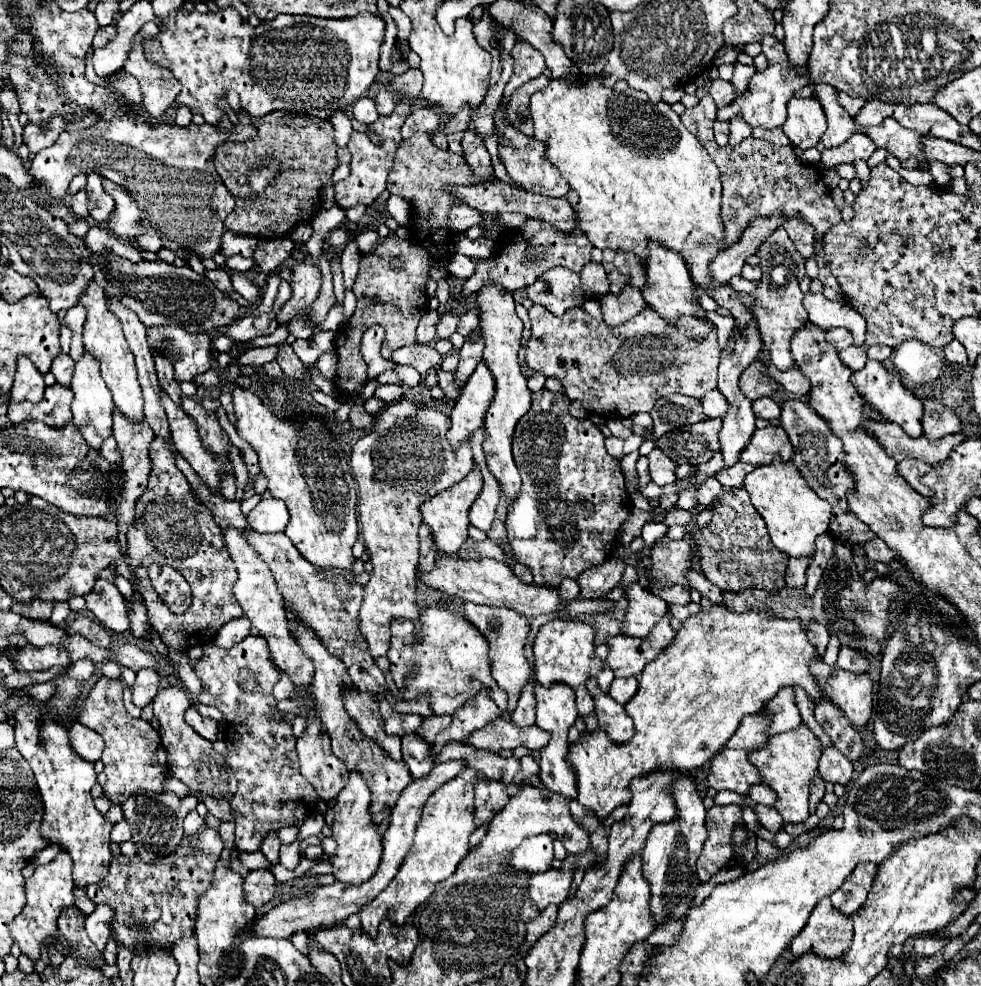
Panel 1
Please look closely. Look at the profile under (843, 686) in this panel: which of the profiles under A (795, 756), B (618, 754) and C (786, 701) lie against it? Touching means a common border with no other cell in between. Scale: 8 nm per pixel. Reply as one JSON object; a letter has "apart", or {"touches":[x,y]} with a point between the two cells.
{"A":"apart","B":{"touches":[815,675]},"C":"apart"}

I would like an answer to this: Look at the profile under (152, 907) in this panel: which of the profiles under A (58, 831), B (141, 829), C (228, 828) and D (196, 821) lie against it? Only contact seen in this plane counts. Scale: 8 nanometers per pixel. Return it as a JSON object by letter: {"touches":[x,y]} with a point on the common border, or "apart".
{"A":{"touches":[104,877]},"B":{"touches":[161,856]},"C":{"touches":[222,839]},"D":{"touches":[196,833]}}

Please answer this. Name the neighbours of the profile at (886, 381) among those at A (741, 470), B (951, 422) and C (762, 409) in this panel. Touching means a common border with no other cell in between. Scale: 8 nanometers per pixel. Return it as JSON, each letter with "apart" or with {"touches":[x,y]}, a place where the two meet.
{"A":"apart","B":{"touches":[920,417]},"C":"apart"}

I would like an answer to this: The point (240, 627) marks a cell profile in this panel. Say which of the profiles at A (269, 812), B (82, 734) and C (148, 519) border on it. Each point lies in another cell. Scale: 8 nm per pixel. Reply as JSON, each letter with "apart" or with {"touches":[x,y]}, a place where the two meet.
{"A":{"touches":[230,647]},"B":"apart","C":{"touches":[226,623]}}

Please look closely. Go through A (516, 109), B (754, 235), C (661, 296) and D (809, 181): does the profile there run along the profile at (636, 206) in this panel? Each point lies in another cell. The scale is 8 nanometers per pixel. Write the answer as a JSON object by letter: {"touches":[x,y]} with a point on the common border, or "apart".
{"A":{"touches":[528,106]},"B":{"touches":[712,273]},"C":{"touches":[673,251]},"D":{"touches":[718,170]}}

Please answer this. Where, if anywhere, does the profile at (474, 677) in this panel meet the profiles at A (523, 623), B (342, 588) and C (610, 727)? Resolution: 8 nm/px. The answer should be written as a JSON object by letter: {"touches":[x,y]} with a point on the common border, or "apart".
{"A":{"touches":[489,659]},"B":{"touches":[420,696]},"C":"apart"}

